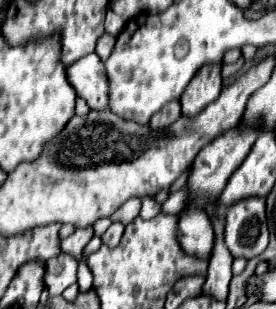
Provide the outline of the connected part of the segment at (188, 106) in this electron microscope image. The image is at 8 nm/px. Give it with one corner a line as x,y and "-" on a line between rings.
206,64
196,72
192,82
180,96
184,116
196,116
212,100
220,96
220,90
222,90
220,70
222,70
222,64

